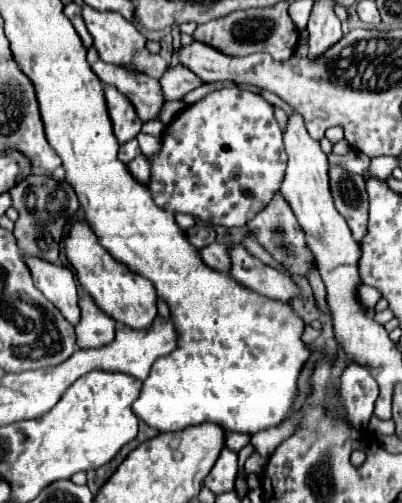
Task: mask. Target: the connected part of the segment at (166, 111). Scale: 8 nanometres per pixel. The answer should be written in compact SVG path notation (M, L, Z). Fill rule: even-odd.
M171 100L171 102L165 102L165 108L163 108L163 116L161 116L161 122L171 122L187 104L183 100Z

